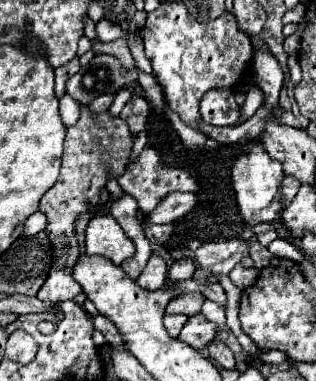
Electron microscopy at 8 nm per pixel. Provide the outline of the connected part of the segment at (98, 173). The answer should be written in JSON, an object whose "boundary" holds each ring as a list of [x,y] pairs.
{"boundary":[[[82,105],[80,121],[66,131],[60,177],[52,185],[52,189],[48,189],[40,199],[40,211],[48,217],[44,233],[52,243],[52,267],[50,275],[46,277],[44,285],[36,295],[38,299],[64,301],[64,299],[74,299],[76,295],[82,293],[82,287],[74,279],[74,265],[80,257],[76,219],[98,205],[98,193],[104,187],[108,169],[110,173],[116,173],[116,169],[110,165],[120,165],[120,159],[128,159],[130,153],[132,153],[132,141],[126,123],[108,113],[90,115],[88,107]]]}

